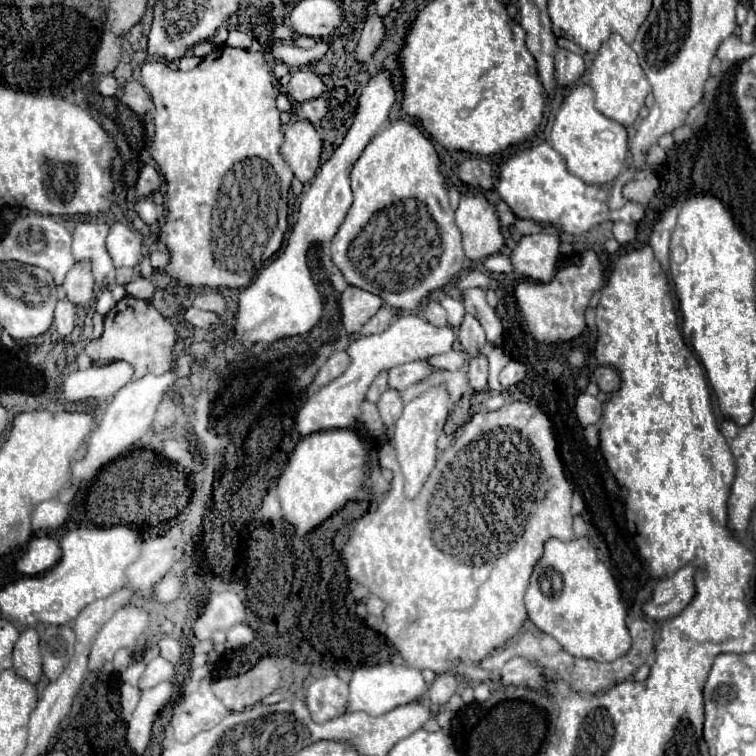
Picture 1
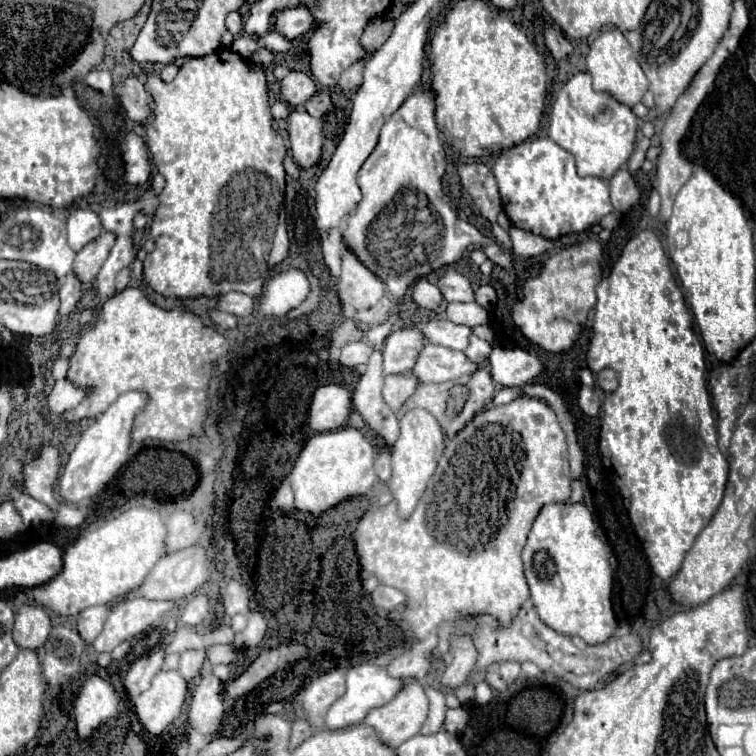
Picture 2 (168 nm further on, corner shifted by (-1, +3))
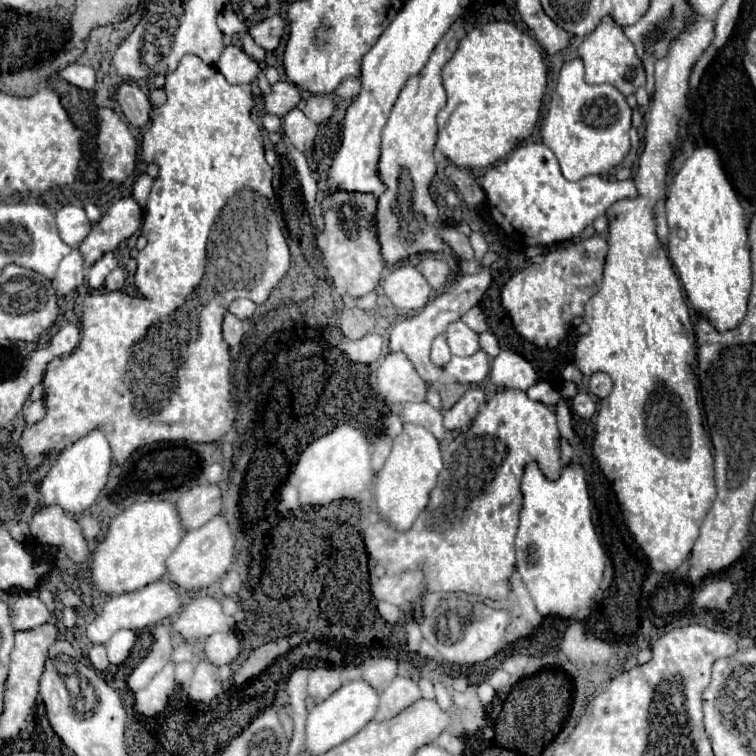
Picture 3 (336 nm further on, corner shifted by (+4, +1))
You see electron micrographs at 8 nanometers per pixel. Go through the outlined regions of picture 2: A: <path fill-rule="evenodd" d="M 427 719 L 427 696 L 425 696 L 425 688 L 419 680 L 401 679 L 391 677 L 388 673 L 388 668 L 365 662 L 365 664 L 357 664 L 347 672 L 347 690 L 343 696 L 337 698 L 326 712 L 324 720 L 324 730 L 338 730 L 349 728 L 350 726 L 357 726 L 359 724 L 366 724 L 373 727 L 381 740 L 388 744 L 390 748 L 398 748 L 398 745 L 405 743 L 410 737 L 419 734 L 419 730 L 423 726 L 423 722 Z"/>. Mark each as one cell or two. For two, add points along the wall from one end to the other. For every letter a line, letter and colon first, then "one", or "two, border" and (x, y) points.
A: two, border (403, 682), (395, 695), (386, 703), (375, 707), (364, 718), (363, 722)

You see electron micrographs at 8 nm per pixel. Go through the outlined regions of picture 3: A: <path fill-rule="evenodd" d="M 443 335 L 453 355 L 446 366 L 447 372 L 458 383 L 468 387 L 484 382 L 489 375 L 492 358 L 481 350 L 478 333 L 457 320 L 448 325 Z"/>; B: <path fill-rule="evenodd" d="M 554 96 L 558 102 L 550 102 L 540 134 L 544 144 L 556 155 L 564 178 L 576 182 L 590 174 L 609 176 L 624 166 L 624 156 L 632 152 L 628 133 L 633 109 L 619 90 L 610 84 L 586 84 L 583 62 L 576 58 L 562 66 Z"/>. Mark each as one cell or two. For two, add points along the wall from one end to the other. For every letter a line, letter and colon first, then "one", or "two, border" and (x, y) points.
A: two, border (480, 349), (463, 356), (453, 355)
B: one

